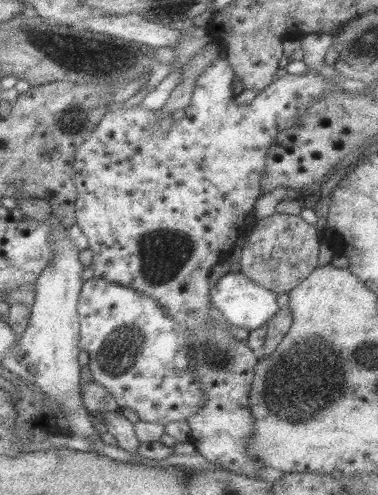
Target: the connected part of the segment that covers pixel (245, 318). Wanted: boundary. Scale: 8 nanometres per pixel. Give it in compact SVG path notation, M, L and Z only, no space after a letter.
M227 272L214 285L209 286L209 303L224 316L226 322L250 331L266 324L280 309L282 302L279 295L261 285L256 285L242 272Z

